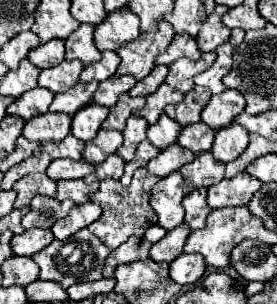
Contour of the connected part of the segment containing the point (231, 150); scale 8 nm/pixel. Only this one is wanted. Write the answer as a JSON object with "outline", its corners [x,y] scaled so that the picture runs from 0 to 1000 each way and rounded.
{"outline":[[[834,408],[819,421],[783,428],[762,507],[769,507],[776,526],[819,539],[819,533],[848,526],[856,513],[870,513],[884,500],[892,461],[899,461],[899,447],[892,447],[884,421],[856,414],[856,408]]]}

